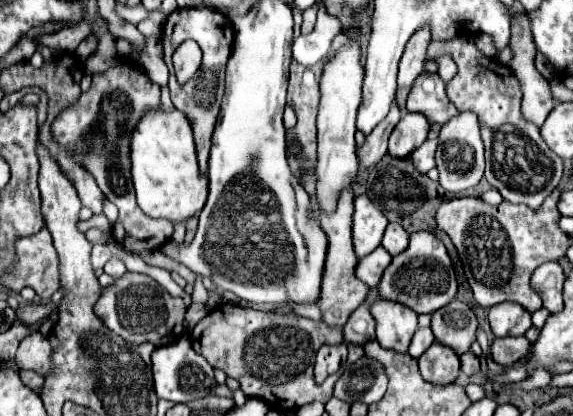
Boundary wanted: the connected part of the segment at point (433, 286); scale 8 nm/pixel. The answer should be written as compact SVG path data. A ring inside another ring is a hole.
M428 231L410 235L408 249L392 259L392 263L384 271L382 281L378 285L380 297L398 301L416 313L438 311L440 307L448 305L456 297L456 291L458 291L458 283L456 283L456 277L452 271L448 251L446 251L444 243Z

